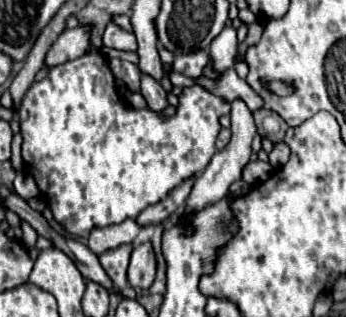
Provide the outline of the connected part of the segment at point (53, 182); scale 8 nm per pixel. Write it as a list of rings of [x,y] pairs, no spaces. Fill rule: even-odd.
[[[89,49],[79,59],[53,67],[43,81],[33,83],[17,113],[23,135],[23,161],[35,177],[53,217],[71,235],[87,237],[95,227],[135,219],[145,207],[159,203],[183,179],[201,173],[215,153],[215,139],[221,129],[219,117],[229,113],[229,103],[201,87],[191,87],[183,89],[177,115],[173,117],[161,117],[149,109],[135,109],[135,115],[129,115],[131,109],[119,101],[107,59],[99,49]]]

